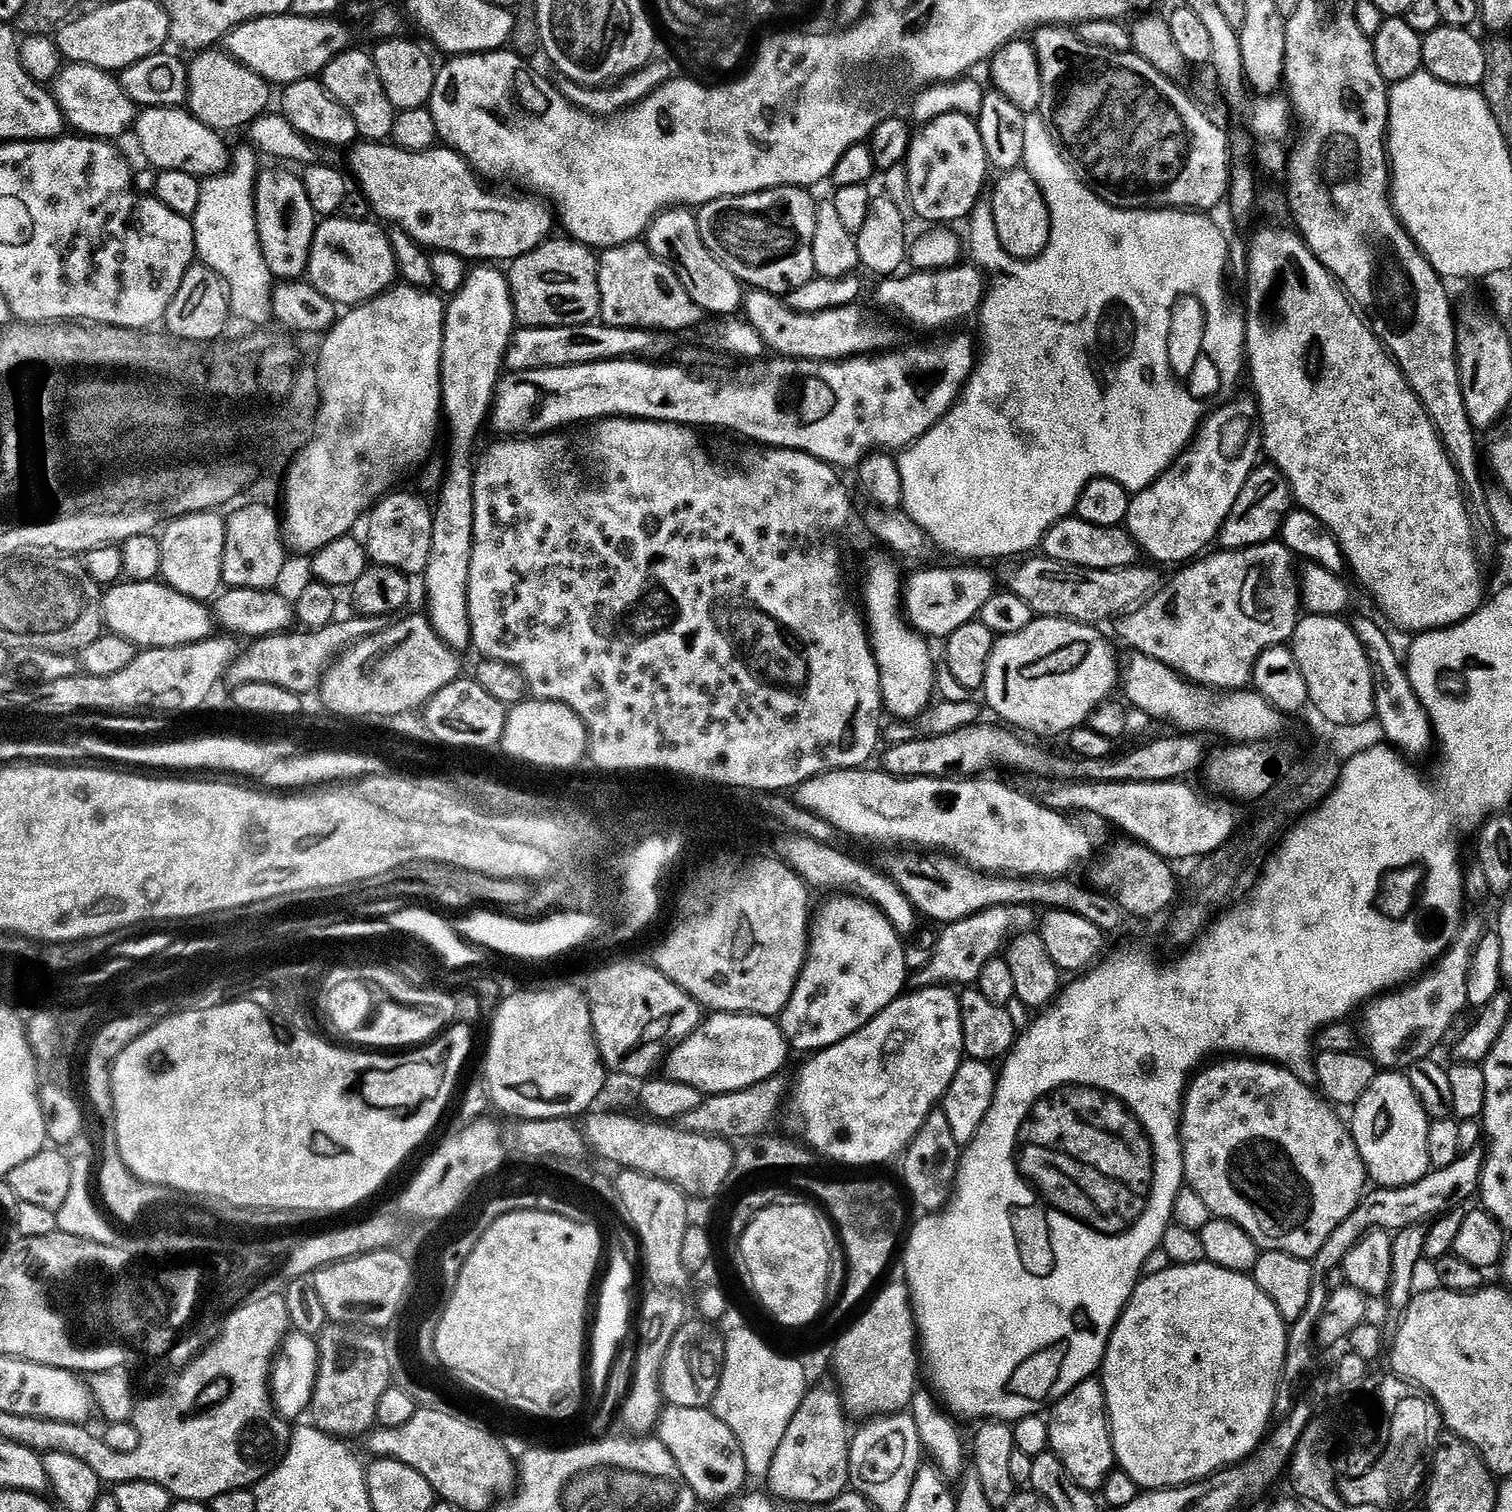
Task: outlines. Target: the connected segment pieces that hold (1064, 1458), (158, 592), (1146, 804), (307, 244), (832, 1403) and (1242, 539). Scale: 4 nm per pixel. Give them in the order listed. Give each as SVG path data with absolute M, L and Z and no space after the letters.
M1096 1378L1078 1382L1078 1386L1070 1390L1070 1394L1051 1405L1046 1421L1049 1449L1060 1459L1062 1466L1066 1466L1068 1473L1074 1474L1074 1482L1078 1482L1078 1486L1082 1486L1087 1492L1099 1493L1099 1488L1107 1482L1112 1468L1114 1472L1117 1467L1103 1383Z
M133 580L117 582L103 593L104 622L109 633L121 636L135 644L137 649L177 648L180 644L196 644L199 640L209 639L214 632L213 613L207 603L183 596L164 582L156 580Z
M1037 779L1036 785L1030 789L1031 795L1035 797L1035 799L1039 800L1041 804L1045 804L1047 808L1052 808L1056 812L1062 812L1065 814L1087 814L1092 818L1099 818L1101 821L1109 820L1112 824L1117 824L1118 827L1121 828L1122 831L1125 832L1125 837L1131 838L1137 844L1145 844L1146 847L1151 852L1157 852L1158 855L1163 856L1165 861L1171 862L1176 859L1182 858L1194 858L1201 857L1211 854L1212 852L1218 850L1220 846L1227 842L1233 835L1237 833L1237 829L1240 828L1242 824L1242 820L1236 817L1236 808L1232 804L1227 804L1224 800L1207 800L1206 797L1203 796L1200 792L1195 792L1194 789L1191 788L1190 785L1186 784L1188 782L1181 782L1179 779L1177 780L1168 780L1162 781L1160 783L1093 783L1093 782L1083 782L1083 783L1065 783L1062 780L1052 780L1052 779Z
M272 166L269 172L261 171L256 178L256 225L262 254L273 278L280 282L300 280L307 273L310 250L314 242L318 217L310 198L306 198L306 186L284 166Z
M820 1384L809 1387L804 1394L802 1406L794 1414L790 1426L786 1426L786 1434L782 1434L782 1446L778 1446L778 1454L774 1454L772 1465L766 1477L767 1491L775 1499L787 1502L789 1505L803 1506L806 1504L821 1504L838 1498L848 1487L848 1449L850 1447L849 1417L844 1410L844 1402L835 1387L827 1388Z
M1271 466L1253 468L1250 478L1242 486L1242 494L1238 494L1238 502L1234 502L1234 510L1220 525L1218 544L1221 549L1249 548L1275 541L1281 535L1284 519L1294 508L1294 497L1288 479Z

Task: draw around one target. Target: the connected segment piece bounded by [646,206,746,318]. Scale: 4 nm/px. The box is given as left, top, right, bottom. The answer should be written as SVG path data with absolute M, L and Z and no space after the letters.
M673 206L661 212L646 231L648 249L662 262L674 270L674 274L686 286L686 294L705 314L716 315L716 318L735 317L744 307L745 285L706 250L702 234L698 230L696 212L684 206Z

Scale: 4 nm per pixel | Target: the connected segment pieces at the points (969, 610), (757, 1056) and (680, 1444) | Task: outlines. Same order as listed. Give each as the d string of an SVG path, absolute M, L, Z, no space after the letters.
M984 566L924 568L903 585L903 614L908 624L925 638L947 638L958 626L973 623L994 594L992 576Z
M718 1012L701 1019L698 1027L676 1045L666 1057L667 1079L677 1080L686 1086L694 1086L702 1094L717 1096L727 1092L741 1092L763 1080L773 1079L776 1072L788 1060L790 1049L784 1031L775 1019L766 1016L750 1016L746 1012Z
M668 1404L661 1411L660 1422L654 1432L666 1446L669 1457L678 1462L685 1482L694 1490L697 1501L723 1505L745 1491L744 1483L749 1483L750 1477L742 1446L734 1430L730 1430L722 1418L713 1414L711 1407L691 1408Z

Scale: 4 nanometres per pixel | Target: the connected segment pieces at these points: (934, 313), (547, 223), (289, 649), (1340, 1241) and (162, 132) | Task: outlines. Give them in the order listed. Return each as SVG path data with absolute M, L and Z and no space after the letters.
M961 262L950 268L912 270L909 276L884 278L876 288L876 300L888 312L916 328L944 328L956 324L967 316L979 313L986 295L985 273L971 262Z
M360 142L351 151L351 175L354 180L356 175L359 191L371 202L373 213L380 215L381 221L389 220L389 225L404 230L425 250L453 252L465 262L511 262L553 235L554 212L543 199L532 194L507 196L484 188L485 181L454 148L437 146L425 152L407 152L391 142Z
M355 616L348 620L335 620L326 627L315 630L296 630L255 639L250 648L237 657L229 669L228 678L235 685L268 683L292 691L301 696L312 695L319 689L327 667L342 651L367 636L373 636L387 628L388 622L381 616Z
M1479 1149L1461 1153L1461 1156L1449 1166L1431 1169L1416 1183L1398 1188L1377 1187L1367 1191L1361 1197L1358 1207L1339 1224L1330 1234L1322 1249L1311 1263L1311 1278L1330 1280L1333 1268L1339 1269L1349 1250L1357 1241L1372 1229L1397 1232L1414 1223L1427 1221L1443 1215L1452 1205L1472 1197L1479 1191L1481 1170L1484 1169L1483 1157Z
M187 107L145 108L137 115L135 132L140 152L148 159L145 161L160 172L182 170L191 176L203 178L227 172L230 167L230 152L228 156L225 137L198 122L198 118L194 118Z

